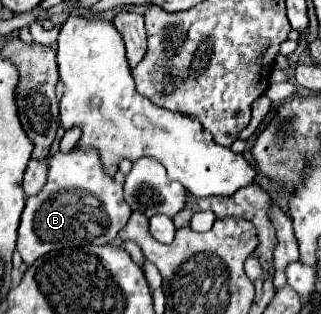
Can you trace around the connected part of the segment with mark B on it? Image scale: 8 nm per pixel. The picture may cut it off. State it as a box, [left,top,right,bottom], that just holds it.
[17,148,131,264]

